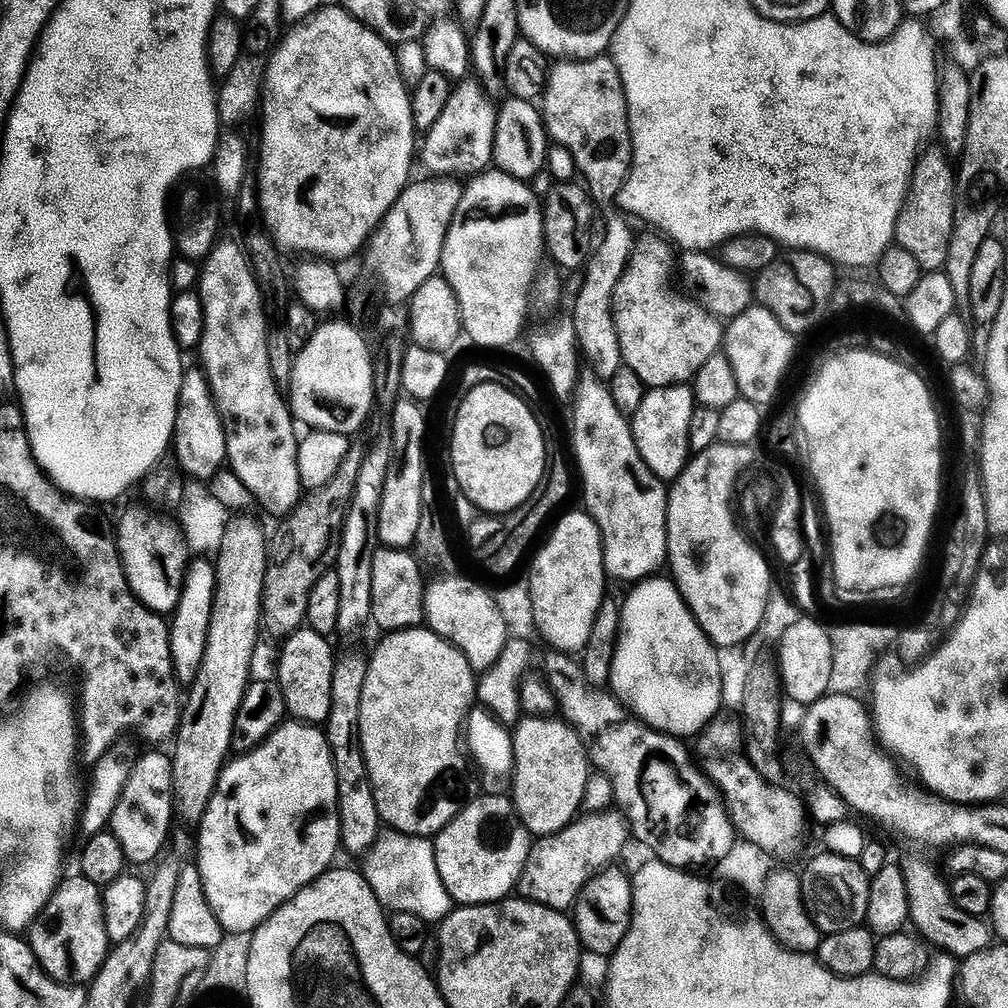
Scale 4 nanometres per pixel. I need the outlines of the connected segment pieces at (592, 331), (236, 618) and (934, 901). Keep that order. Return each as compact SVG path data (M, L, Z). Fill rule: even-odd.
M612 220L608 224L608 229L604 232L604 241L595 245L594 251L591 253L590 259L583 269L585 280L582 282L580 293L576 297L576 305L574 306L574 330L577 331L577 342L579 344L579 355L582 357L583 363L588 363L587 370L591 375L599 381L607 382L614 378L614 374L618 374L620 368L625 367L624 355L622 354L622 346L618 342L618 330L616 329L616 319L612 313L612 292L618 286L618 282L622 278L622 274L626 270L628 260L632 257L632 246L634 243L634 235L620 220Z
M252 514L229 519L226 538L215 557L216 597L210 618L210 634L202 670L190 686L182 708L180 727L174 737L176 752L172 756L174 812L186 823L199 825L212 801L220 774L232 752L232 731L244 691L249 686L252 655L256 639L262 636L264 579L268 569L269 537L264 537ZM237 518L237 520L236 520ZM228 756L228 757L227 757ZM225 759L225 760L224 760Z
M908 864L904 878L910 898L911 927L916 927L936 950L957 958L967 958L993 947L994 932L987 919L966 914L954 901L948 904L950 896L944 896L948 880L940 884L942 880L936 880L936 876L932 876L932 872L924 868L924 864Z

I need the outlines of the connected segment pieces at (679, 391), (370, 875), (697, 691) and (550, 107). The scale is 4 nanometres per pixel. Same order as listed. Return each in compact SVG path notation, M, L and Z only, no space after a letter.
M675 384L673 388L653 388L645 391L642 406L638 406L636 415L631 417L630 423L638 454L658 479L674 482L688 465L690 418L697 407L696 395L688 384Z
M388 830L381 835L372 848L368 849L363 860L362 871L368 879L368 885L372 887L374 894L379 898L385 909L421 916L423 920L429 922L443 921L448 913L453 911L454 901L438 874L436 845L431 839L419 836L404 836L398 831Z
M655 576L644 581L639 581L629 592L630 596L626 602L621 605L620 614L620 632L617 634L616 652L613 656L612 677L610 688L617 700L640 721L641 724L647 724L649 728L655 728L661 734L667 734L669 737L682 738L680 736L694 736L698 732L702 733L711 725L712 721L717 719L718 710L722 708L722 682L719 662L719 649L705 634L699 626L697 620L693 618L692 611L685 603L683 596L675 586L675 583L668 578L662 579L662 576Z
M607 55L595 56L592 60L564 60L557 64L560 65L549 71L542 96L547 134L555 143L557 140L562 147L568 148L589 185L600 184L604 180L604 168L623 169L632 159L628 103L620 71Z

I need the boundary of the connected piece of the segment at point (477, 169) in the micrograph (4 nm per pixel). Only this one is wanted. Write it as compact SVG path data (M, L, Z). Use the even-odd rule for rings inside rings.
M469 82L459 83L454 89L450 102L447 103L446 110L442 112L431 131L425 137L420 150L420 159L427 172L432 176L463 176L462 174L478 174L485 171L488 166L480 160L476 160L474 152L472 152L472 144L476 140L476 136L486 136L484 132L488 130L490 140L495 142L496 126L497 126L497 105L490 104L489 100L480 90L481 85L468 84Z

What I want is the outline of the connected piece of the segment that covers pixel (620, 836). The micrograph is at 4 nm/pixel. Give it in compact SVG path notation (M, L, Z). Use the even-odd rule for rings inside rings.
M607 810L583 818L577 818L561 832L541 836L533 843L518 885L519 895L523 899L567 913L589 880L619 861L630 839L628 822L623 815L616 810Z

